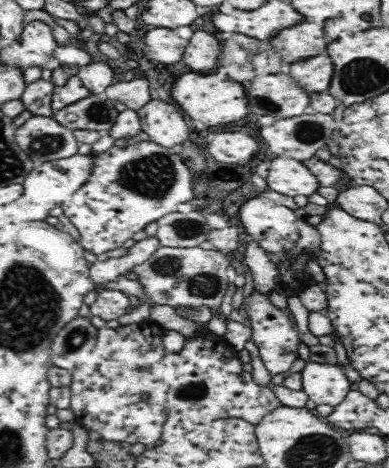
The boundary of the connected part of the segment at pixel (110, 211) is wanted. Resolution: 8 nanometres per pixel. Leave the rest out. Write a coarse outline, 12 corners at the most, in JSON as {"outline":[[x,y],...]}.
{"outline":[[151,141],[96,154],[61,204],[83,250],[121,248],[193,202],[191,172]]}

